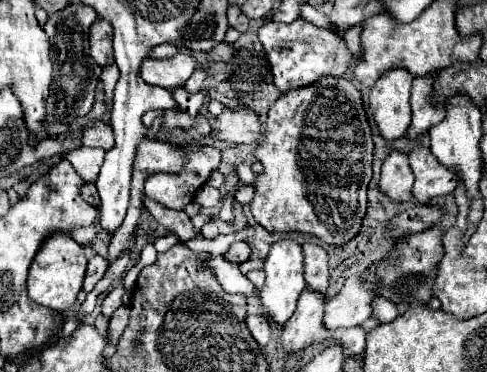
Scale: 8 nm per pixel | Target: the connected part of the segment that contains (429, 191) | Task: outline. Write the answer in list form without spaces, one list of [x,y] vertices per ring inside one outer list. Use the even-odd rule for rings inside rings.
[[[414,145],[410,151],[410,167],[414,171],[414,197],[428,203],[432,197],[448,195],[456,189],[458,177],[450,173],[424,145]]]

